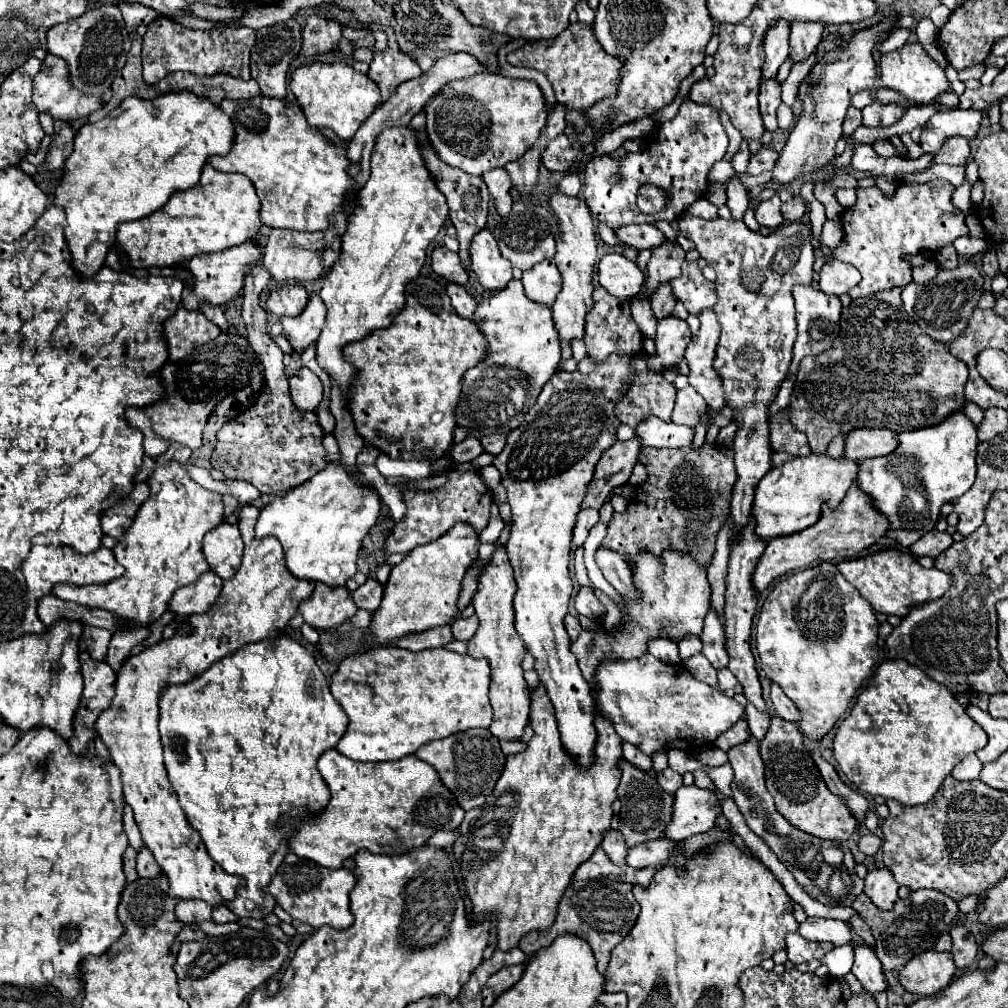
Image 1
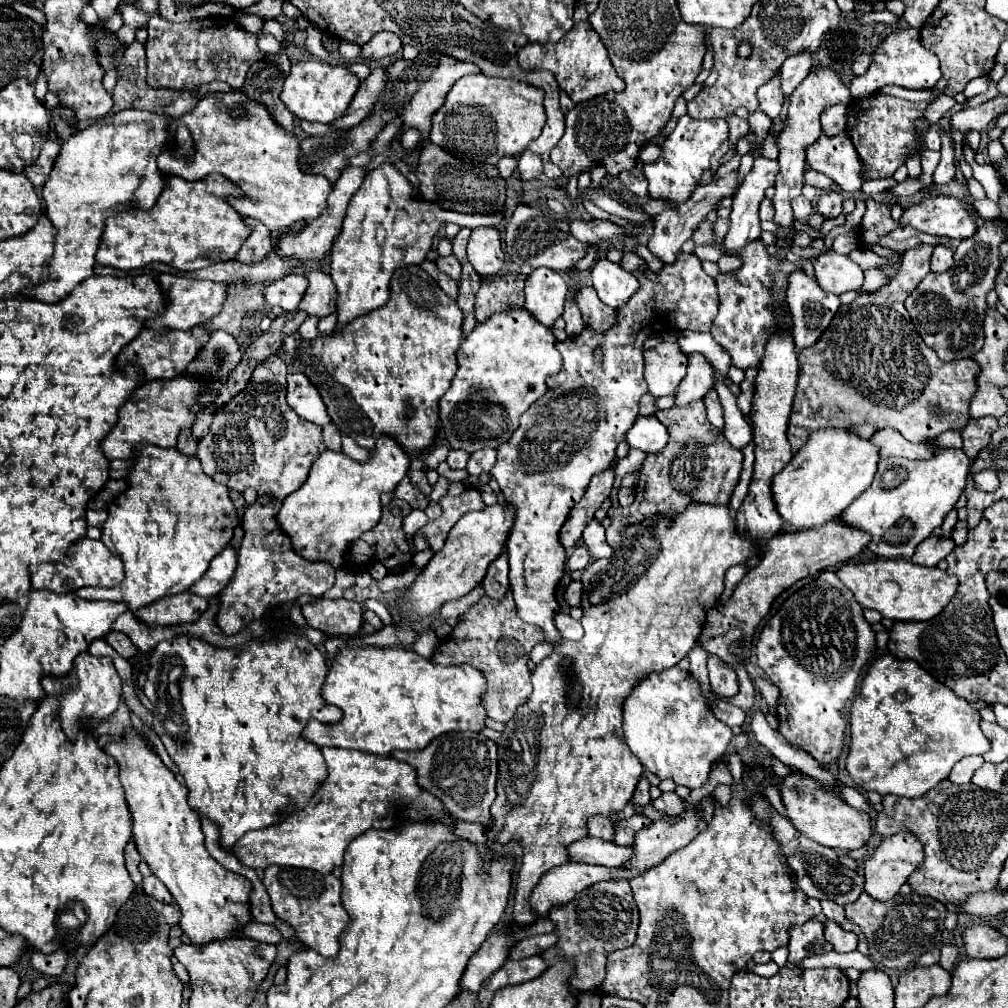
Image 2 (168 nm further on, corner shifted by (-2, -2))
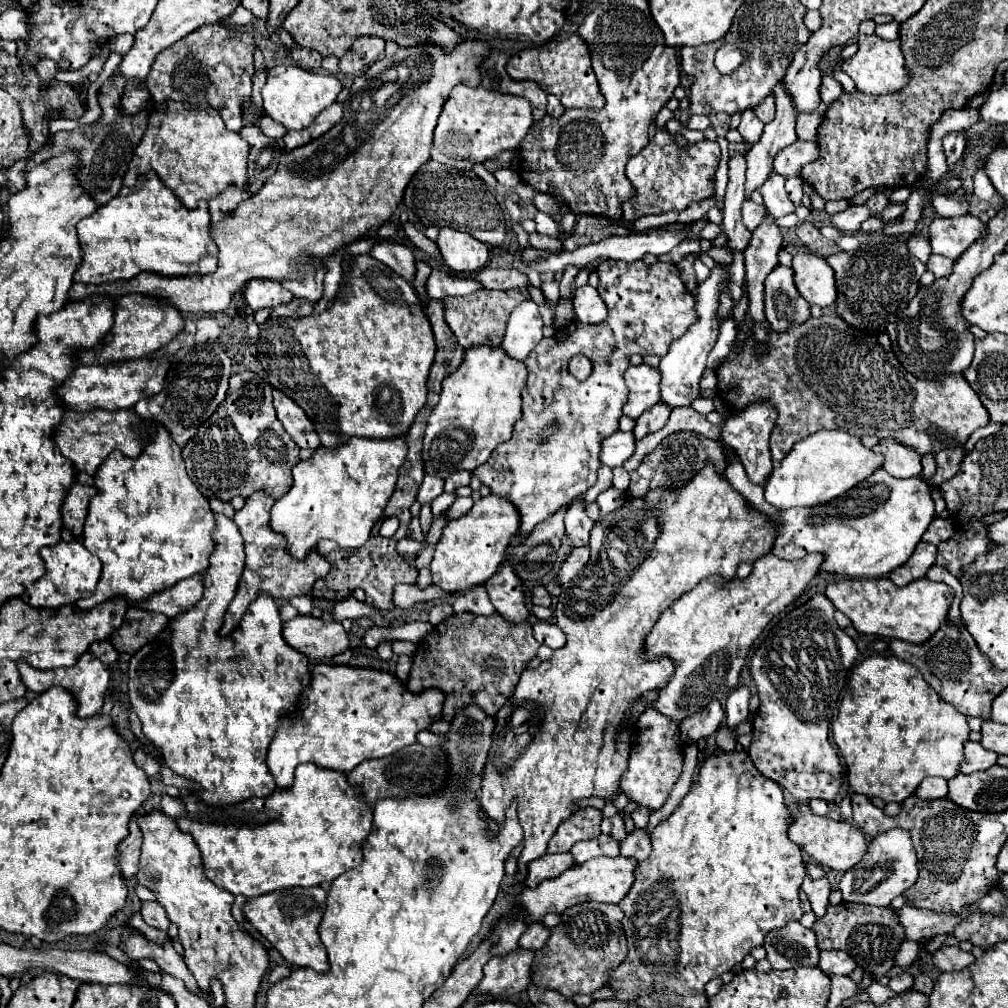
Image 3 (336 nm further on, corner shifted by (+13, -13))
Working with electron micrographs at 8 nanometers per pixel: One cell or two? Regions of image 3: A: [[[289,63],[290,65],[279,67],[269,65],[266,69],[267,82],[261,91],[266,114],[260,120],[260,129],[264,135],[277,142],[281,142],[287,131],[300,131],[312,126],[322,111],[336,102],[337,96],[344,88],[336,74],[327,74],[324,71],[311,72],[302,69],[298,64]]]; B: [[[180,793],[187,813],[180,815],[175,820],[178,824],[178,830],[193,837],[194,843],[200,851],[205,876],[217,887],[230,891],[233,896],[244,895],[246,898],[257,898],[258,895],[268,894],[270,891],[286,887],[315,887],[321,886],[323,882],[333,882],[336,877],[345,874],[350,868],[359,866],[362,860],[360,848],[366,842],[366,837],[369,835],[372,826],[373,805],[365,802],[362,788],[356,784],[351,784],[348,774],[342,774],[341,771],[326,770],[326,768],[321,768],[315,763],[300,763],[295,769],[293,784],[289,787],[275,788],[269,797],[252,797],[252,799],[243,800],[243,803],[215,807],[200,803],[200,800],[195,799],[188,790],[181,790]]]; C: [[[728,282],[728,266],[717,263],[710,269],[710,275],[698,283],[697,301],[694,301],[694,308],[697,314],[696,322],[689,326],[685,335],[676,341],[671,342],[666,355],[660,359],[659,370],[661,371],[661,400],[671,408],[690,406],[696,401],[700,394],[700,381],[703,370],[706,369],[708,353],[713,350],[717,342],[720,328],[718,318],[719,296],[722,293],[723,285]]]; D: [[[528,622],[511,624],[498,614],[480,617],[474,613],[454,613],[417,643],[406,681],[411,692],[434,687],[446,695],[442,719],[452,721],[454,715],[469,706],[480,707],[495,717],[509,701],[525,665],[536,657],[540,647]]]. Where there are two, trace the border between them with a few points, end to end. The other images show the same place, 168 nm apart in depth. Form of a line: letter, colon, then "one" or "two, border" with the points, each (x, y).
A: two, border (266, 113), (277, 122), (288, 130)
B: one
C: one
D: one

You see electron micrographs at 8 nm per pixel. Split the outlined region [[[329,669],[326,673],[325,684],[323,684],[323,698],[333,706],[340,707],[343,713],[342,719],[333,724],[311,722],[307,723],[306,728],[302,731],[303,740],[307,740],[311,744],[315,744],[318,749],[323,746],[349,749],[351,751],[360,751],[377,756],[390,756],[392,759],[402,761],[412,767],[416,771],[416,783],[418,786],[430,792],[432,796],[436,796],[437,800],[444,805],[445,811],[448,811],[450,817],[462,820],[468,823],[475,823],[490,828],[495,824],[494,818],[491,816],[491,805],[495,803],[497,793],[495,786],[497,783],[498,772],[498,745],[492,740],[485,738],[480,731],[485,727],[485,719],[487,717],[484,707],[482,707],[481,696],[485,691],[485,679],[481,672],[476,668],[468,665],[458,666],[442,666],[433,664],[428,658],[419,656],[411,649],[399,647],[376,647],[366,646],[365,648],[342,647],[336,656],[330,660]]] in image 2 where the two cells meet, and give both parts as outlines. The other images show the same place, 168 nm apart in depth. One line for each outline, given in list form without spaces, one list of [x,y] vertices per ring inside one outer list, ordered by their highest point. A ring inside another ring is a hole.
[[[342,647],[330,660],[323,684],[323,698],[340,707],[342,719],[333,724],[311,722],[302,731],[303,740],[323,746],[360,751],[377,756],[389,756],[392,751],[414,751],[426,748],[437,736],[453,731],[479,732],[487,717],[481,696],[485,679],[481,672],[468,665],[442,666],[419,656],[411,649],[399,647]]]
[[[446,732],[430,741],[424,749],[414,751],[396,750],[389,754],[416,771],[418,786],[436,796],[450,817],[490,828],[495,824],[491,805],[495,803],[495,786],[498,772],[498,745],[479,732]]]

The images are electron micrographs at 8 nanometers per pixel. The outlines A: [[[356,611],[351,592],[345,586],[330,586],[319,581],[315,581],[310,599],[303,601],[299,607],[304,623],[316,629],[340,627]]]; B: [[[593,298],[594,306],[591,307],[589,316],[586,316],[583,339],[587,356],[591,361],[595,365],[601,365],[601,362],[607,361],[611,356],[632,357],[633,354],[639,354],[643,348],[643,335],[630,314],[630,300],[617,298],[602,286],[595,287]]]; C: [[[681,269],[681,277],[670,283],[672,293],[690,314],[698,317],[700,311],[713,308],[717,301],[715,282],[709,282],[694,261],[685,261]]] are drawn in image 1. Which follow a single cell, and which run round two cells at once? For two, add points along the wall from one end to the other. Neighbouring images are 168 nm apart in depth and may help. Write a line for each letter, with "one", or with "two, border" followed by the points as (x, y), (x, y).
A: one
B: one
C: one

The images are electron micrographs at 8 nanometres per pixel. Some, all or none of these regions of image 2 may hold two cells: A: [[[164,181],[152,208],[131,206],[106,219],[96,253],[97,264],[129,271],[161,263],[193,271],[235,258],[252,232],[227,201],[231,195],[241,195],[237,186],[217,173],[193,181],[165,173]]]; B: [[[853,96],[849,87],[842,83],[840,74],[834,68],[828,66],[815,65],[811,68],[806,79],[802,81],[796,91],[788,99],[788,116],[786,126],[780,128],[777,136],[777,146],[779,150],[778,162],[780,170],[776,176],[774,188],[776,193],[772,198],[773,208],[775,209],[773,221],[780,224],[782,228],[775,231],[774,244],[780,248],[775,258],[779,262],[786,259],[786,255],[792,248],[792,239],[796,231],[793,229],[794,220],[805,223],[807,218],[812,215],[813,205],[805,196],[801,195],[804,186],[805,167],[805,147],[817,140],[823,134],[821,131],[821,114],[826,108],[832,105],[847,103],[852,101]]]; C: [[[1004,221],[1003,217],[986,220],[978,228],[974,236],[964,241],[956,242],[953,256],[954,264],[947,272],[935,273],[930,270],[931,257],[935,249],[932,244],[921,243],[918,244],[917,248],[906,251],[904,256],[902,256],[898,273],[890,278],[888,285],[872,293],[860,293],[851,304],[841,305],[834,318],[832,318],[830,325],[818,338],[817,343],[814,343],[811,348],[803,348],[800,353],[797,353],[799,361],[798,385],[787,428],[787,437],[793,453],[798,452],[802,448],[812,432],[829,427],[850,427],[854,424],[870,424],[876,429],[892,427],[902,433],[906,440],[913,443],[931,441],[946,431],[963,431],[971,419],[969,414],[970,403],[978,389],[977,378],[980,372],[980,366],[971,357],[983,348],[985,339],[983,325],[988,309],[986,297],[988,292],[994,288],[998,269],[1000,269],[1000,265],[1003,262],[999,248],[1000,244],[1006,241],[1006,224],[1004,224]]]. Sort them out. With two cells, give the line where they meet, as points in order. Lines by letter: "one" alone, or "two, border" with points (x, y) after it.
A: one
B: two, border (801, 195), (798, 195), (790, 202), (792, 214), (795, 218)
C: two, border (930, 270), (905, 297), (904, 307), (908, 317), (920, 338), (942, 361), (970, 359)

